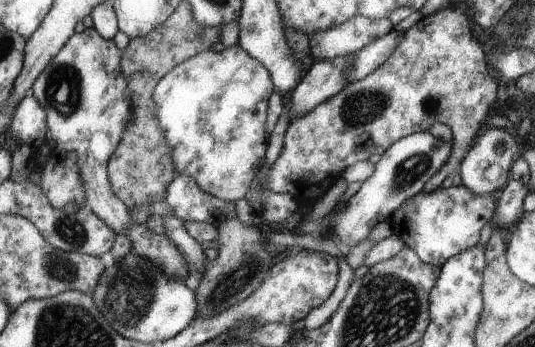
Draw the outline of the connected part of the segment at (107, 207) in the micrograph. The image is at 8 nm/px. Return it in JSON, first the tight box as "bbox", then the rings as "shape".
{"bbox":[31,27,191,283],"shape":[[[94,27],[85,28],[81,33],[75,33],[61,49],[60,53],[49,62],[49,65],[40,77],[36,79],[31,93],[36,96],[47,112],[47,142],[52,150],[63,150],[66,153],[77,154],[77,163],[80,163],[81,175],[84,176],[85,187],[88,187],[86,195],[86,207],[90,208],[117,236],[128,236],[132,243],[132,251],[138,256],[159,264],[167,275],[175,279],[191,283],[188,275],[183,275],[181,269],[188,262],[176,243],[164,234],[153,233],[147,228],[146,222],[142,224],[132,220],[129,207],[112,190],[111,179],[108,175],[108,161],[120,145],[123,134],[134,118],[133,105],[126,77],[122,74],[120,59],[123,54],[113,40],[106,40]]]}

